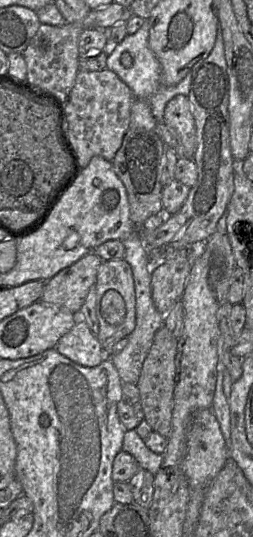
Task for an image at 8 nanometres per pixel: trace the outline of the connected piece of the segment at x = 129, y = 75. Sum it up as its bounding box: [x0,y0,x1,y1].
[105,21,192,122]

